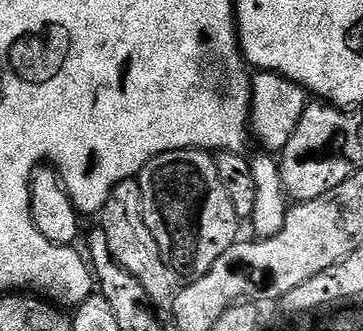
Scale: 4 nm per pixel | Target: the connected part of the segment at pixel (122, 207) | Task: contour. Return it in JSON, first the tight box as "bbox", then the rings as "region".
{"bbox":[98,180,174,303],"region":[[[139,180],[118,183],[118,187],[110,191],[110,199],[106,199],[104,208],[98,214],[98,220],[100,220],[98,227],[106,235],[110,243],[110,255],[114,255],[116,262],[126,267],[126,271],[130,271],[130,275],[134,275],[134,279],[138,279],[138,283],[146,287],[147,293],[153,299],[161,303],[171,302],[174,296],[174,284],[172,285],[174,274],[164,262],[158,243],[154,243],[150,227],[146,227],[144,222],[142,187]]]}

